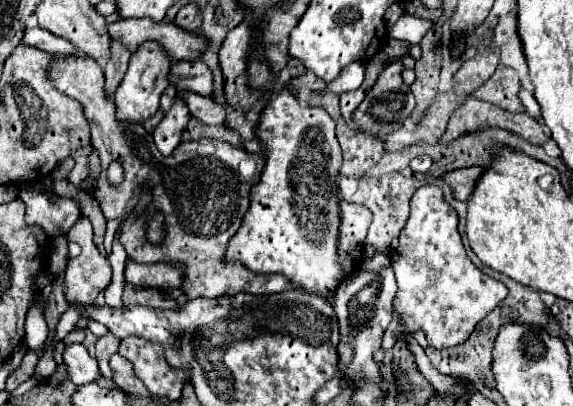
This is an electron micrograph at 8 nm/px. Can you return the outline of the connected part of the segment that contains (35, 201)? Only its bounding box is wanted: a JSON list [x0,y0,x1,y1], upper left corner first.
[19,189,79,237]

